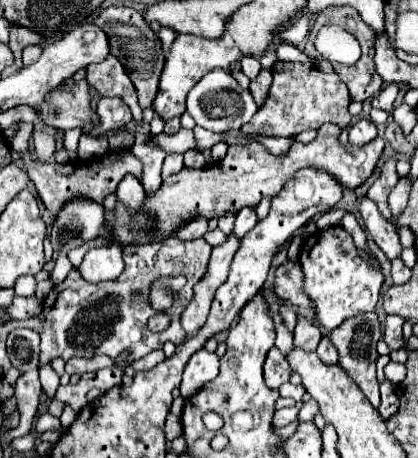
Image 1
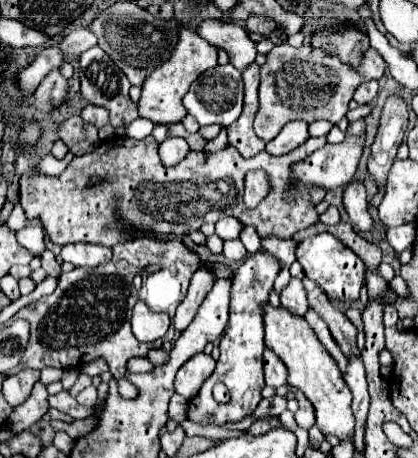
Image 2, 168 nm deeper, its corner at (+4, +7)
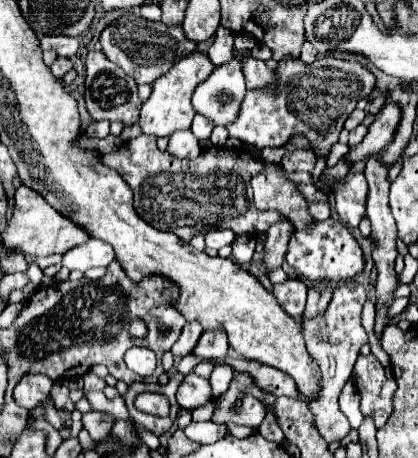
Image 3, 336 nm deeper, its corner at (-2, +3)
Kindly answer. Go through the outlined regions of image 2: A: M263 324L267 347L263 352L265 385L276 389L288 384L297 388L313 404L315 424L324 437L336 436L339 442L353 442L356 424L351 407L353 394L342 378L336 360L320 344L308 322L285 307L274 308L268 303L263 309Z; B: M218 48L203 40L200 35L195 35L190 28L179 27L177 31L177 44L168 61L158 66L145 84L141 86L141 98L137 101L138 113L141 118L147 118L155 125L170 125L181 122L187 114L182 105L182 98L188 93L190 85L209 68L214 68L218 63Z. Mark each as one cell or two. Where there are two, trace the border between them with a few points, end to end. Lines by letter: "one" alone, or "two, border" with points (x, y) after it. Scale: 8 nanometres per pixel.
A: two, border (267, 347), (285, 366), (287, 383)
B: one

